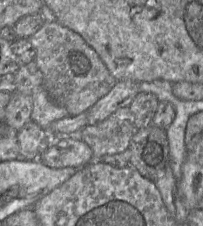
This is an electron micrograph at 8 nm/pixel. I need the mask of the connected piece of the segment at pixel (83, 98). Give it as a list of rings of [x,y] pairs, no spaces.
[[[57,21],[45,22],[28,38],[36,51],[35,63],[42,73],[42,86],[49,97],[64,107],[70,116],[89,110],[98,100],[110,92],[117,83],[98,53],[84,38]]]

